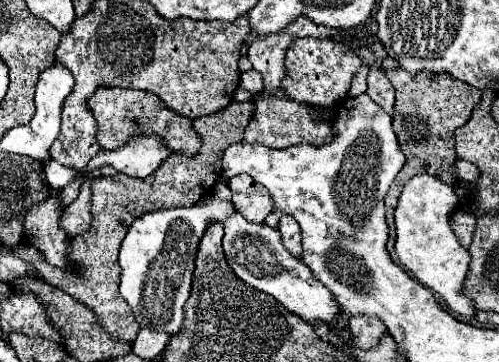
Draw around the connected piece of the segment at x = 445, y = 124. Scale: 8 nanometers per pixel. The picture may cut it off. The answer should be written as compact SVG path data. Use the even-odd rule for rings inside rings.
M401 67L387 69L385 75L395 87L393 131L399 139L401 151L407 157L403 169L399 171L387 193L387 203L395 207L403 185L411 177L415 177L417 173L441 175L451 169L451 163L455 163L457 159L455 129L469 121L475 105L481 101L481 91L463 81L451 79L449 75L411 75Z

